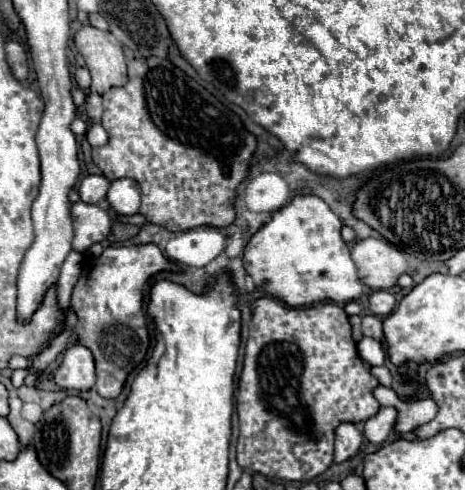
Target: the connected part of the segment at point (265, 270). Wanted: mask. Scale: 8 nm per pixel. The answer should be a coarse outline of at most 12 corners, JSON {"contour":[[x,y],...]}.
{"contour":[[297,194],[245,246],[257,288],[293,308],[363,284],[319,196]]}

